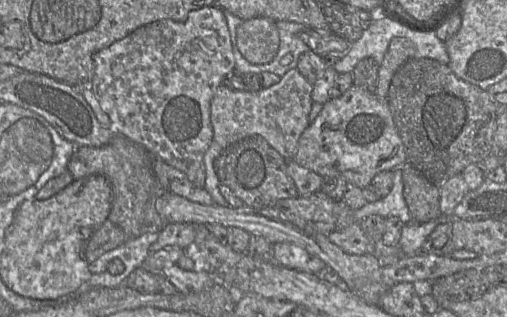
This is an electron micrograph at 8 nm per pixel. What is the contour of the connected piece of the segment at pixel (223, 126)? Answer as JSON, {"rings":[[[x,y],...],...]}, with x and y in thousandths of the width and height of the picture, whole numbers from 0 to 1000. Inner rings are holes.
{"rings":[[[586,215],[564,227],[552,256],[505,290],[464,287],[436,265],[414,325],[414,379],[420,442],[436,464],[487,429],[521,435],[562,505],[576,505],[588,442],[611,391],[617,265],[609,262]]]}

